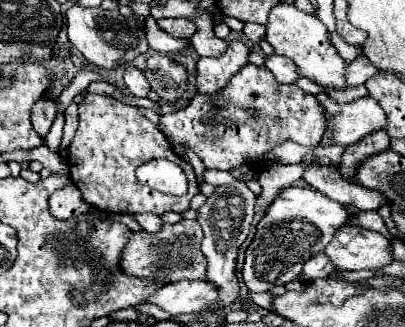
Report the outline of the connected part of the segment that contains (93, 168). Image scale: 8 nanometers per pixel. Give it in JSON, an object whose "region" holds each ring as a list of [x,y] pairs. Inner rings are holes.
{"region":[[[86,95],[86,99],[78,105],[80,125],[68,147],[68,165],[72,183],[82,191],[84,201],[88,205],[108,213],[144,213],[150,211],[154,215],[162,215],[164,211],[186,211],[190,207],[190,195],[198,193],[196,175],[190,163],[180,159],[170,143],[164,139],[160,129],[146,119],[136,107],[116,101],[104,95]],[[152,159],[168,159],[182,167],[188,179],[188,193],[182,197],[170,197],[160,191],[152,191],[142,185],[134,171],[138,165]]]}

